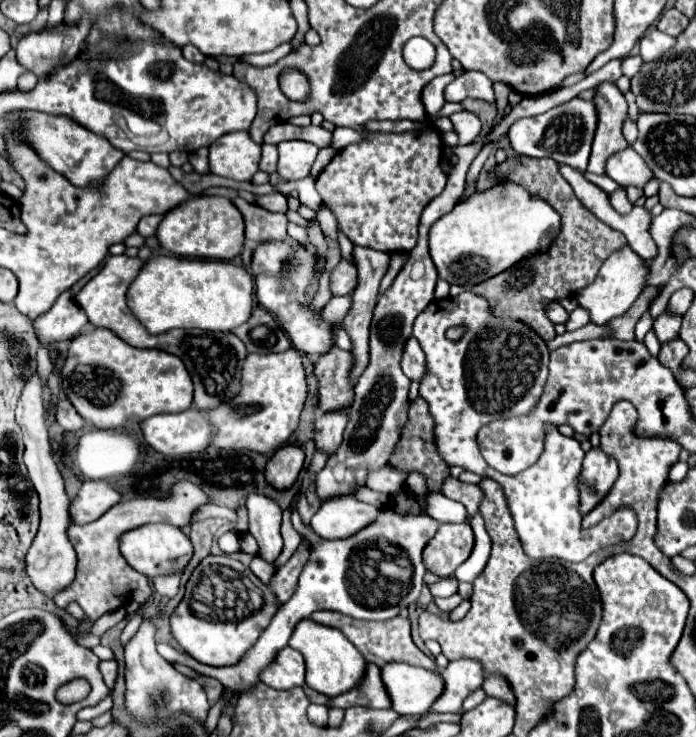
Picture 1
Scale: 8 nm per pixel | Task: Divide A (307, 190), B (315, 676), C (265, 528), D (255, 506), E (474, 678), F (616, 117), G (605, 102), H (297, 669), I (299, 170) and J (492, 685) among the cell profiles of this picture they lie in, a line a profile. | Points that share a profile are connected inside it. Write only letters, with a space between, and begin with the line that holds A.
A
B
C D
E
F G
H
I
J

